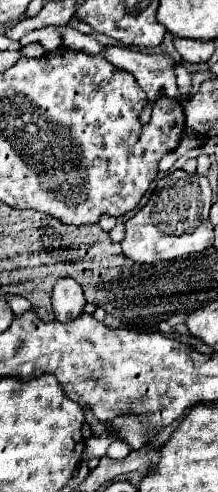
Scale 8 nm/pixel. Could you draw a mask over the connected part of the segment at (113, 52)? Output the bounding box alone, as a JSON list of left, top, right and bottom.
[104,47,178,105]

